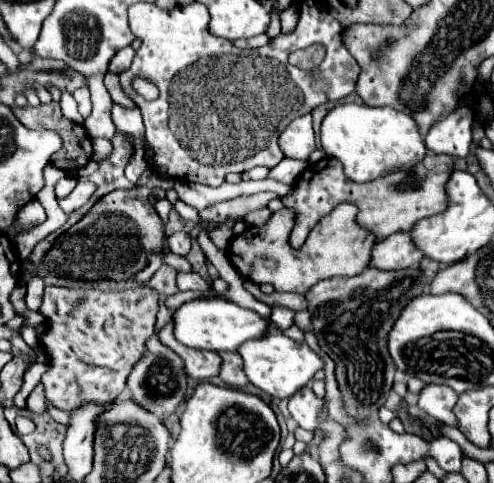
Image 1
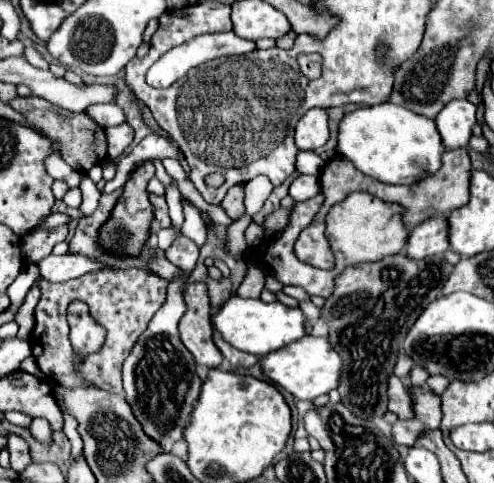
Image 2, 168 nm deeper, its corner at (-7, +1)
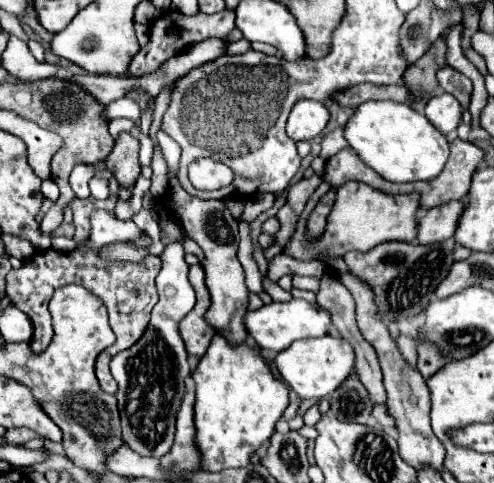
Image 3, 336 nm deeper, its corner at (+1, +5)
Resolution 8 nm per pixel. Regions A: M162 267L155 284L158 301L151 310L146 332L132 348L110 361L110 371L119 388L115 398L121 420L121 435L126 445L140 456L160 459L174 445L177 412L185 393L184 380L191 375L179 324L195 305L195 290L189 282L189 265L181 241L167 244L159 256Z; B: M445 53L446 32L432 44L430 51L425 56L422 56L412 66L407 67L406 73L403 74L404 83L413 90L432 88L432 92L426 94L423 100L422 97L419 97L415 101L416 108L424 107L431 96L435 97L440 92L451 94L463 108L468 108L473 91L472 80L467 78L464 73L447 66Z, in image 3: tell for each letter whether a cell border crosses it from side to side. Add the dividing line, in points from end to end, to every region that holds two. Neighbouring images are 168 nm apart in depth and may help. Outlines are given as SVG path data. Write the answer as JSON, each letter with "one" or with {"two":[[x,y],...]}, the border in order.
{"A":"one","B":{"two":[[445,65],[442,65],[435,72],[440,91]]}}

